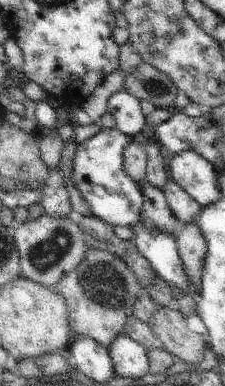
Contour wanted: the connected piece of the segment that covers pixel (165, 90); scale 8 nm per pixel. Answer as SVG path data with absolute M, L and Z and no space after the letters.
M142 61L124 81L125 91L140 100L150 100L156 109L174 108L177 86L167 74Z

